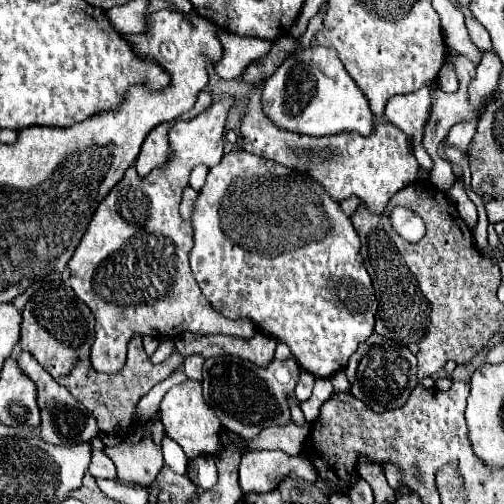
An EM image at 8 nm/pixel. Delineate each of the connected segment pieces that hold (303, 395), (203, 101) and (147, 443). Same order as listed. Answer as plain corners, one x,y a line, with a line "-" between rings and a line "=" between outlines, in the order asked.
303,371
303,373
301,373
299,383
297,383
297,387
295,387
295,395
297,395
297,399
299,399
299,401
307,401
307,399
311,397
313,381
315,381
315,377
313,377
311,373
307,373
307,371
=
201,91
201,93
199,93
199,97
197,97
195,107
193,107
193,109
189,109
189,111
185,113
185,121
189,121
189,119
197,117
199,113
203,113
211,103
213,103
213,95
211,95
211,93
207,93
207,91
=
149,437
141,439
137,445
119,443
115,447
105,447
123,483
149,487
163,467
161,445
155,445

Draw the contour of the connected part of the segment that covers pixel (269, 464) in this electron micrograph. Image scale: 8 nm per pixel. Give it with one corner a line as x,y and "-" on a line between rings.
251,451
241,459
239,484
245,493
267,493
275,489
283,477
297,473
305,481
315,482
317,474
307,455
291,457
283,451

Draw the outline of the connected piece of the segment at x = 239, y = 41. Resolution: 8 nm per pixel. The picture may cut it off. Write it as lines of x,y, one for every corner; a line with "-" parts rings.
219,29
219,41
223,45
223,55
219,61
213,63
215,72
225,80
233,80
241,76
251,65
251,57
259,61
269,53
271,41
263,39
253,39
253,37
237,37
229,31

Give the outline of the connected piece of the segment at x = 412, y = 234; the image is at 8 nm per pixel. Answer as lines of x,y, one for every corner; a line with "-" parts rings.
395,207
387,217
389,217
389,221
393,221
393,229
407,241
417,241
425,235
425,225
423,225
421,217
417,217
407,207

